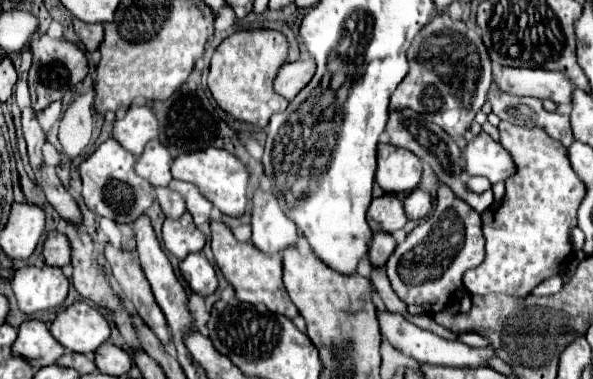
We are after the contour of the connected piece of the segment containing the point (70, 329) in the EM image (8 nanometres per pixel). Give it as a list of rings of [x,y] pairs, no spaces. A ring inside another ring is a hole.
[[[76,302],[60,312],[50,324],[50,332],[64,348],[80,354],[92,354],[110,338],[106,316],[86,302]]]

